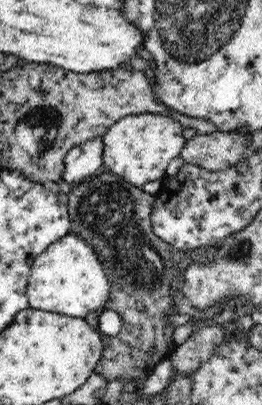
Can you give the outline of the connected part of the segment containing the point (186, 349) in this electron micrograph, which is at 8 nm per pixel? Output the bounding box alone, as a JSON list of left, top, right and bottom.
[171,326,225,377]

